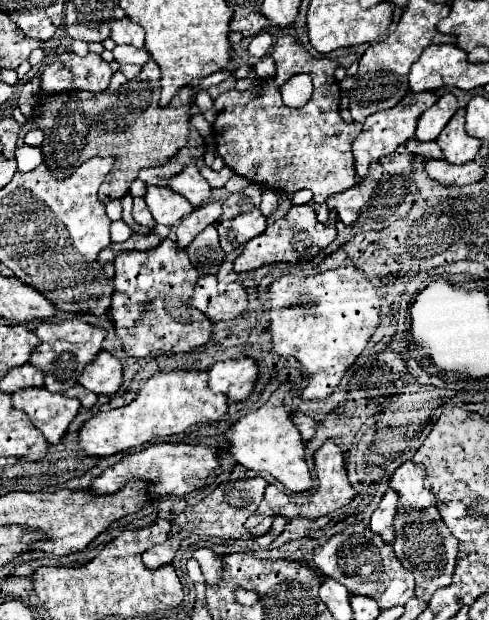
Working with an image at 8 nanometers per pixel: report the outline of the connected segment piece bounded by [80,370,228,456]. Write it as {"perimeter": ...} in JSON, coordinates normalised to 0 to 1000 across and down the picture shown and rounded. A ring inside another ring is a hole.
{"perimeter":[[[360,597],[315,603],[262,655],[200,665],[164,694],[164,719],[180,735],[229,735],[290,716],[380,697],[397,684],[442,681],[466,665],[462,635],[438,635],[425,626],[425,603],[405,597]]]}

